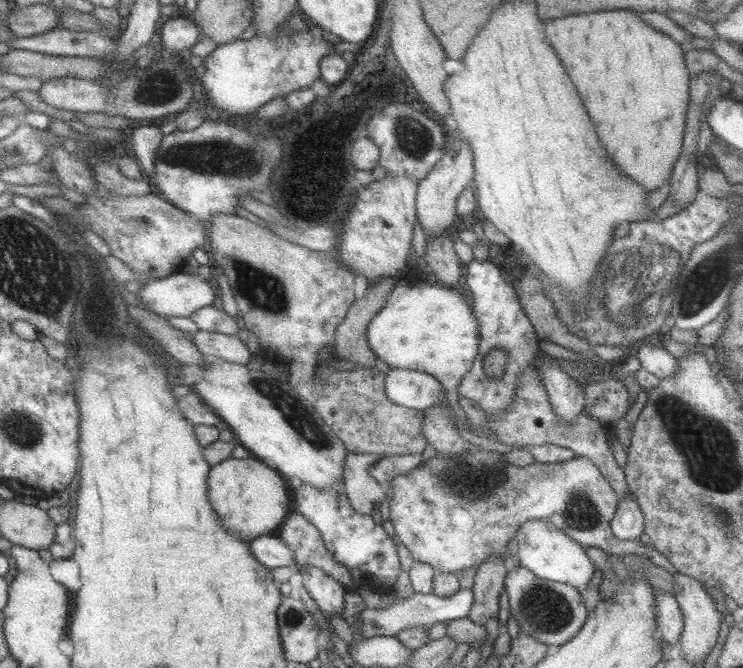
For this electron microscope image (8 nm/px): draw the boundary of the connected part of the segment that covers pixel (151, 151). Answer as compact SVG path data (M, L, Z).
M153 125L136 127L129 136L132 150L136 154L142 170L151 178L157 174L157 149L160 147L166 134L162 132L162 127L158 128Z

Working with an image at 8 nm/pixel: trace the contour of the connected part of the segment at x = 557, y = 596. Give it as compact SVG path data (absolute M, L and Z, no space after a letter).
M509 567L504 580L508 596L508 610L519 623L521 633L536 638L550 649L569 641L587 620L589 611L581 596L581 590L574 586L542 579L525 567Z

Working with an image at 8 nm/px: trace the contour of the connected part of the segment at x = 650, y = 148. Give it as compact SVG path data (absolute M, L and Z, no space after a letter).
M630 9L551 16L544 21L544 33L557 58L561 58L565 74L569 74L571 82L575 84L581 104L585 104L585 110L595 126L597 138L605 150L611 152L609 158L619 168L619 172L629 176L633 183L641 185L645 193L651 194L663 186L682 149L689 102L689 75L683 59L685 50L673 39L645 24L638 13Z

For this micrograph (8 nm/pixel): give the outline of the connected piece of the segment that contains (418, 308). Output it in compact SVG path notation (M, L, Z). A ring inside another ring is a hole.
M425 284L425 286L411 286L403 296L395 300L393 306L383 308L368 326L368 339L373 352L378 358L393 368L418 370L433 375L446 391L449 407L461 420L465 418L457 403L457 383L462 374L470 368L474 354L477 352L478 330L477 321L469 309L469 302L464 302L461 291L447 288L440 284Z

